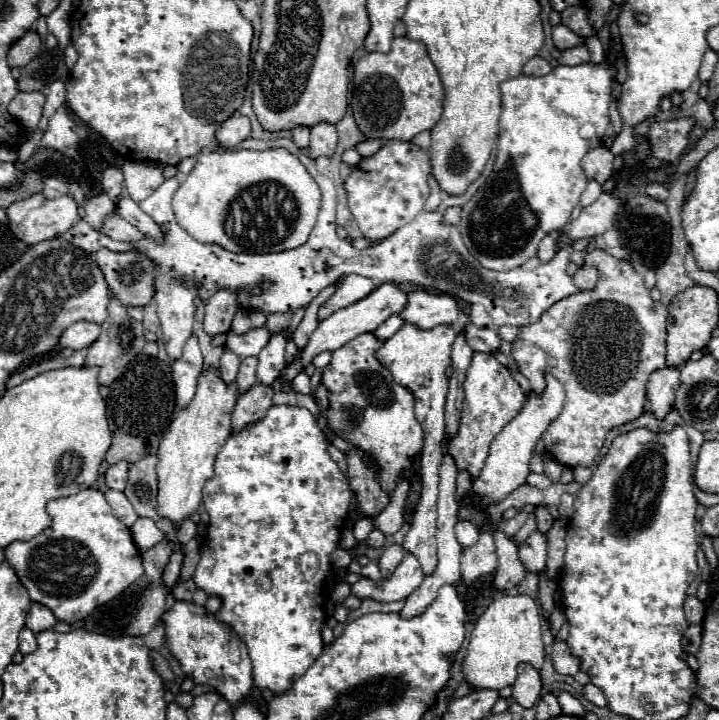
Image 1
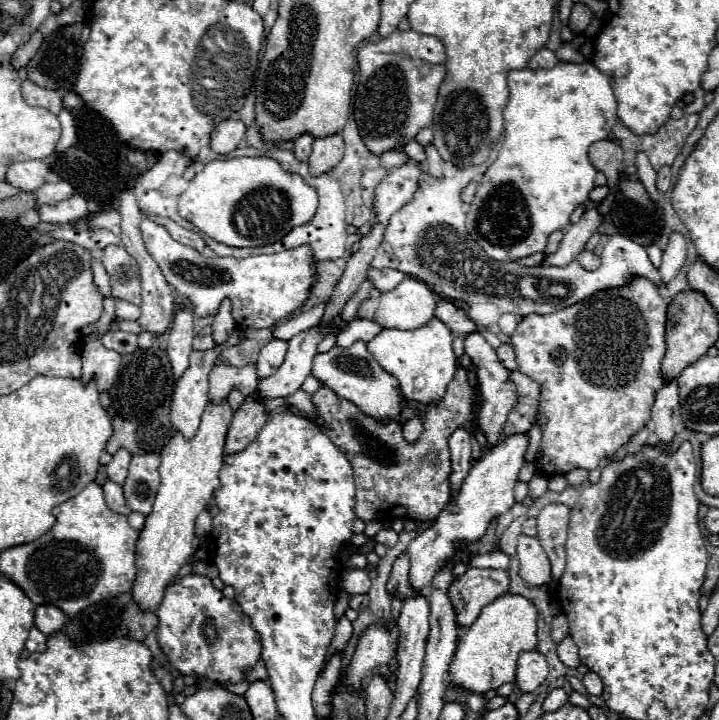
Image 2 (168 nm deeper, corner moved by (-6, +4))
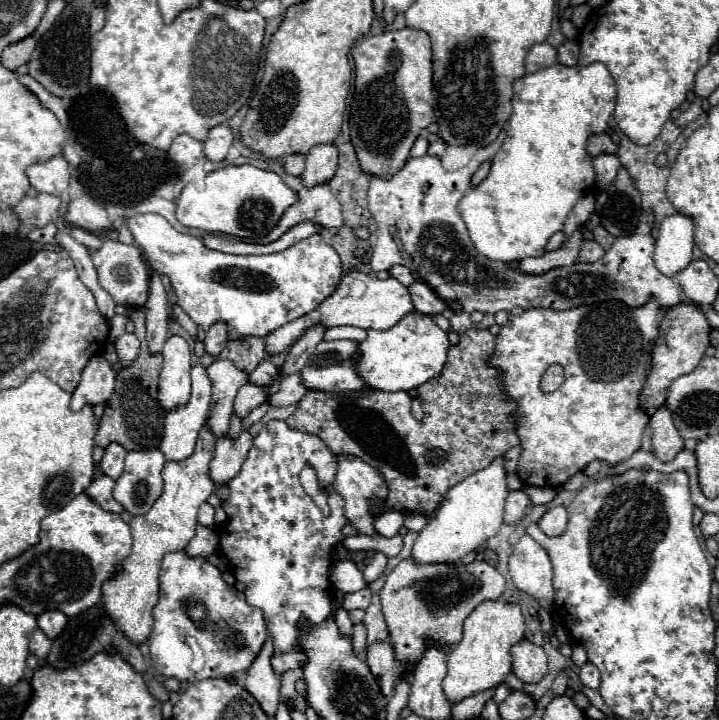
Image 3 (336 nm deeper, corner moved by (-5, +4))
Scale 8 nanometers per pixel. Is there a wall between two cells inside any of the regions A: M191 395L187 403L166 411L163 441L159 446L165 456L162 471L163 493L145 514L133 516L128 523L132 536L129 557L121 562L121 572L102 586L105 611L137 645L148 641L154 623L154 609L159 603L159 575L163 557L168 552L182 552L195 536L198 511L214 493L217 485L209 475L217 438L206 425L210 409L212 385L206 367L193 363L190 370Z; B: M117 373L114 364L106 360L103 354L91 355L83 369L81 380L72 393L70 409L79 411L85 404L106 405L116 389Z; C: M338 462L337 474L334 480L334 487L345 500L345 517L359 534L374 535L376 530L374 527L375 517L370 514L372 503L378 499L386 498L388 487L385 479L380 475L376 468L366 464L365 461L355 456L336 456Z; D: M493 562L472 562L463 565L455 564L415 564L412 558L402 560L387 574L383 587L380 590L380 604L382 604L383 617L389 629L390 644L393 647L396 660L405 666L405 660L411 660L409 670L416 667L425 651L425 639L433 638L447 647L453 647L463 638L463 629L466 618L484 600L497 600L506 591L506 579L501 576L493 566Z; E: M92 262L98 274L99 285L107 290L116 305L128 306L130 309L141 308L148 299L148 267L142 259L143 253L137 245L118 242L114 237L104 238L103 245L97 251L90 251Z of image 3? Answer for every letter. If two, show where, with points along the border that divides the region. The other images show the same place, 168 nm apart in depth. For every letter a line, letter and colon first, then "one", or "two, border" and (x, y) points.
A: two, border (205, 425), (199, 430), (194, 448), (189, 455), (182, 459), (168, 459), (166, 461)
B: one
C: one
D: one
E: one

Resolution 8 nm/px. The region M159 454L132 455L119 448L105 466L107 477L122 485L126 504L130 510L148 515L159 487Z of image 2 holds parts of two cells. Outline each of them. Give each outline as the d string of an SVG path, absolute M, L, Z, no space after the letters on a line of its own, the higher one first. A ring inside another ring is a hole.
M119 448L112 459L105 466L107 477L116 484L123 485L127 481L128 467L130 465L130 459L132 454L125 450L125 448Z
M159 454L132 455L127 481L122 485L126 504L130 510L148 515L159 487Z

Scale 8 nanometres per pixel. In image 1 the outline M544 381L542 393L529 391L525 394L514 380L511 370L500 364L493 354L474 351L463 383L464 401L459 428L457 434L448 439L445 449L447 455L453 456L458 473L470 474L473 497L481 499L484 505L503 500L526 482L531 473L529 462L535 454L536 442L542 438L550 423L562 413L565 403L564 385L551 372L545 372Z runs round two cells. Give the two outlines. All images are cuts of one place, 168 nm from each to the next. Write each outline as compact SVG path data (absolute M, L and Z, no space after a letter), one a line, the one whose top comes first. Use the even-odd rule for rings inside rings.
M475 352L463 383L464 401L460 414L459 428L454 437L446 442L447 455L453 456L460 472L468 472L472 481L478 478L489 454L490 443L502 428L520 412L527 395L508 367L498 362L493 354Z
M545 372L545 387L542 393L529 391L516 416L500 431L492 443L490 443L489 454L480 471L478 478L472 482L473 497L481 499L484 505L491 505L506 498L508 494L522 486L528 478L529 462L535 454L536 442L542 438L542 434L547 430L552 421L556 420L565 403L564 385L558 378Z

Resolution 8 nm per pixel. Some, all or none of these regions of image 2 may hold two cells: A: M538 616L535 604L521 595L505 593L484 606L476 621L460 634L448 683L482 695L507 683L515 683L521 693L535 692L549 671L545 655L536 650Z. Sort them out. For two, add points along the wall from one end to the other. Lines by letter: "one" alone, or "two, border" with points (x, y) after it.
A: two, border (535, 649), (524, 650), (517, 656), (514, 674), (515, 682)

